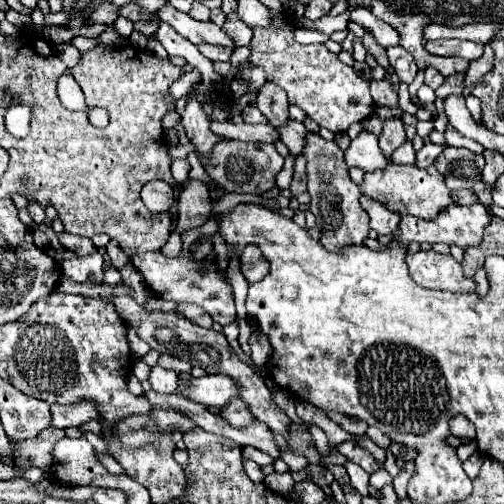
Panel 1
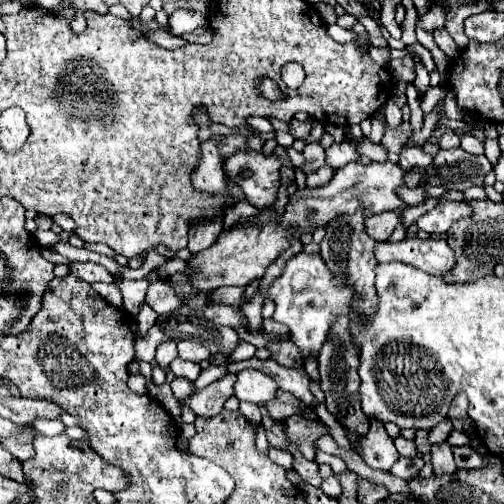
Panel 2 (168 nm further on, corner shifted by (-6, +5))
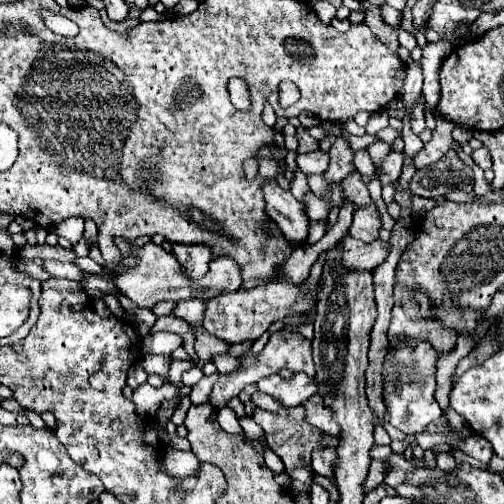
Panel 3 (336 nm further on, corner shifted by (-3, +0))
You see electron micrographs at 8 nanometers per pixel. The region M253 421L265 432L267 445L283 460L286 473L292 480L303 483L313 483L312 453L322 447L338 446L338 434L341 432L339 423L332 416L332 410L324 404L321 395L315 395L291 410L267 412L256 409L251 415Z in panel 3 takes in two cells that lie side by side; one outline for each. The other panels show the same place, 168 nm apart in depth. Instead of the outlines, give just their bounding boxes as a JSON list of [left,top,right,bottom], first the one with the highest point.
[[302,395,341,437],[251,405,338,484]]

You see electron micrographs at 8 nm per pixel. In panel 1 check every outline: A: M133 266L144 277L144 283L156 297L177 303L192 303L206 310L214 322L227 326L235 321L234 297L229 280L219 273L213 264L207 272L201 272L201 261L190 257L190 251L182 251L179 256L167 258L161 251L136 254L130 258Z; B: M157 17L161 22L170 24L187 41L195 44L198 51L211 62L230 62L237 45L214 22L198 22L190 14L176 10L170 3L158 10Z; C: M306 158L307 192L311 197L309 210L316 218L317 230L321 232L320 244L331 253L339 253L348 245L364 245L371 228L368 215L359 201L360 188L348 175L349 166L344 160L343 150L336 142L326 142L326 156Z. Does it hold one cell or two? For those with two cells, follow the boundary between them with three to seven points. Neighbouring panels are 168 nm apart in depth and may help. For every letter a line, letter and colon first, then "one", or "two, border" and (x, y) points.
A: one
B: two, border (197, 46), (202, 42), (209, 42), (226, 45), (233, 50)
C: one

